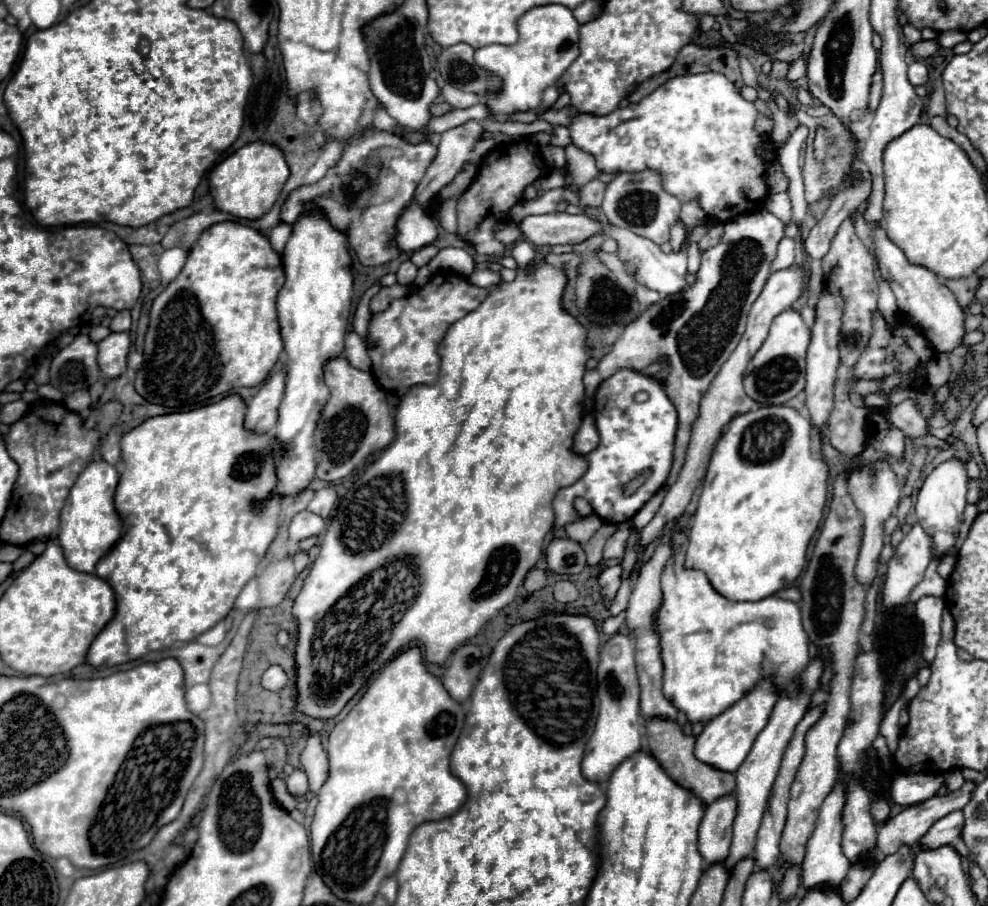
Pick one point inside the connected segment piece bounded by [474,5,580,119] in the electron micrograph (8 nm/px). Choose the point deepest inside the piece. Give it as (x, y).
(548, 43)

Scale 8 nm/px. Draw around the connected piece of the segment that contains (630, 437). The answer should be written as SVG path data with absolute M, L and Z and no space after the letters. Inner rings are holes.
M618 369L612 377L598 385L594 395L594 417L600 443L586 455L588 471L576 481L576 485L562 487L554 497L554 527L558 529L578 519L578 513L574 509L576 497L584 497L586 501L590 501L594 513L600 515L602 521L626 523L658 489L662 489L670 473L678 415L664 391L664 385L658 379L632 369ZM640 391L648 393L648 399L642 403L634 399L634 395ZM646 469L650 469L652 473L644 481L644 485L640 485L636 493L624 495L624 487Z

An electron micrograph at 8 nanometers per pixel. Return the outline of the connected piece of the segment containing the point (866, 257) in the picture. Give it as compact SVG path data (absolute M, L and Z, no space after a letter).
M842 223L836 231L836 237L830 243L830 251L822 257L824 271L824 289L838 293L844 299L842 315L842 339L838 343L840 363L846 367L856 365L862 351L868 347L872 335L872 315L878 303L878 281L874 277L872 257L854 233L854 223Z

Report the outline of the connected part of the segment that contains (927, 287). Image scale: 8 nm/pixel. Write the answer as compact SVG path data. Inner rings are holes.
M882 227L874 229L874 245L876 245L876 255L878 255L882 277L892 287L902 317L908 323L912 323L916 329L920 329L936 345L936 351L950 353L952 379L954 379L964 369L966 353L968 353L968 347L962 343L962 335L966 333L964 331L964 317L966 315L964 315L962 307L958 305L958 301L952 295L952 291L930 269L920 267L916 263L910 263L906 259L904 251L898 249L888 239L888 235L886 235L886 231Z

